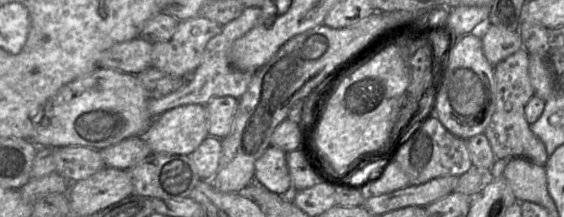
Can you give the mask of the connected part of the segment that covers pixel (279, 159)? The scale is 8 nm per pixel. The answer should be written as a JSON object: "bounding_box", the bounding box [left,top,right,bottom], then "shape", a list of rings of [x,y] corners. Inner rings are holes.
{"bounding_box":[254,146,292,196],"shape":[[[269,146],[255,162],[254,176],[254,179],[269,191],[280,196],[286,193],[292,187],[286,152]]]}

